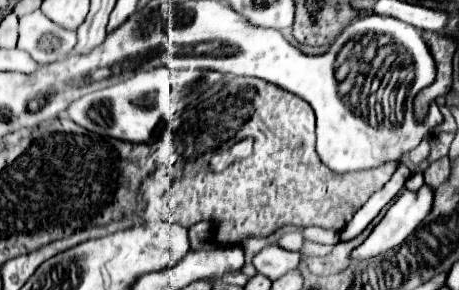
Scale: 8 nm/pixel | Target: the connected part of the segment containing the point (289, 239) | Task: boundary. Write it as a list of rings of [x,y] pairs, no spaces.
[[[289,232],[285,234],[281,240],[279,240],[279,246],[285,248],[285,250],[301,250],[303,248],[303,234],[301,232]]]

